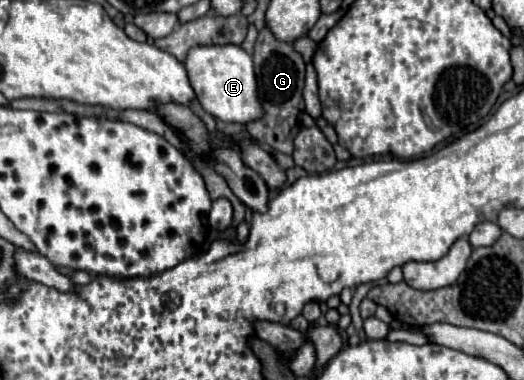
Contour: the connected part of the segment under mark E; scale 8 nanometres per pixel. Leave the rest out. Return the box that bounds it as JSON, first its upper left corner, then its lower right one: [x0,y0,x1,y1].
[185,46,261,124]

